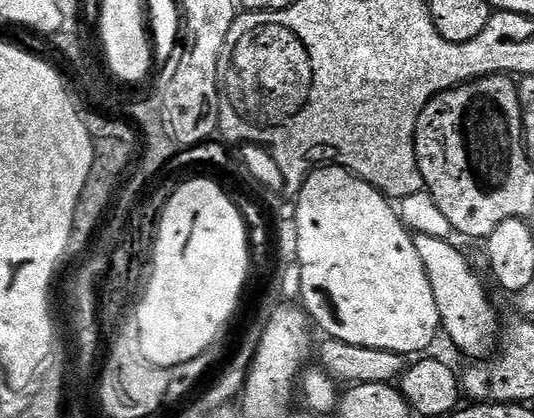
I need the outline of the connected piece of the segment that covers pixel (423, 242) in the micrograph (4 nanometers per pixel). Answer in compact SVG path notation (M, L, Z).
M424 232L414 233L417 254L425 266L433 298L437 298L442 331L464 352L467 358L487 358L496 351L501 339L499 312L483 285L483 280L471 269L471 264L451 245L450 239L433 238Z

